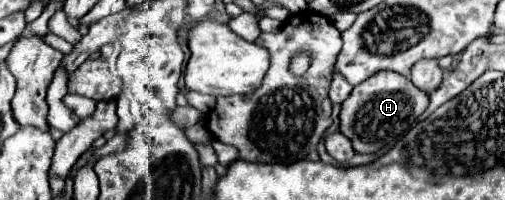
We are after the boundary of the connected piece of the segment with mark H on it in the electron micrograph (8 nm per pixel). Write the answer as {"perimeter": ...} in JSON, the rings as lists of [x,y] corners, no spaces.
{"perimeter":[[[377,72],[365,82],[357,84],[341,108],[341,134],[345,134],[353,150],[359,154],[375,154],[381,148],[399,140],[413,122],[429,106],[429,96],[415,88],[405,76],[397,72]]]}

